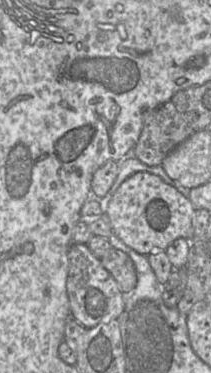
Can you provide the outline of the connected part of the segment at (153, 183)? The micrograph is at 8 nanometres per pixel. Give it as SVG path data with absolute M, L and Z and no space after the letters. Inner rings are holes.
M137 172L125 179L104 202L104 213L110 221L113 233L136 252L149 255L164 251L176 239L190 241L194 236L193 217L195 207L175 187L166 184L159 176Z

